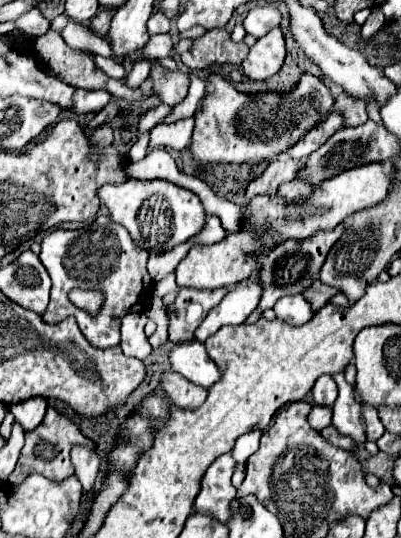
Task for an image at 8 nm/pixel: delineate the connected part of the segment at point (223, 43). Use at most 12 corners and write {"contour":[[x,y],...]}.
{"contour":[[223,27],[207,31],[183,53],[189,69],[241,65],[249,47]]}

